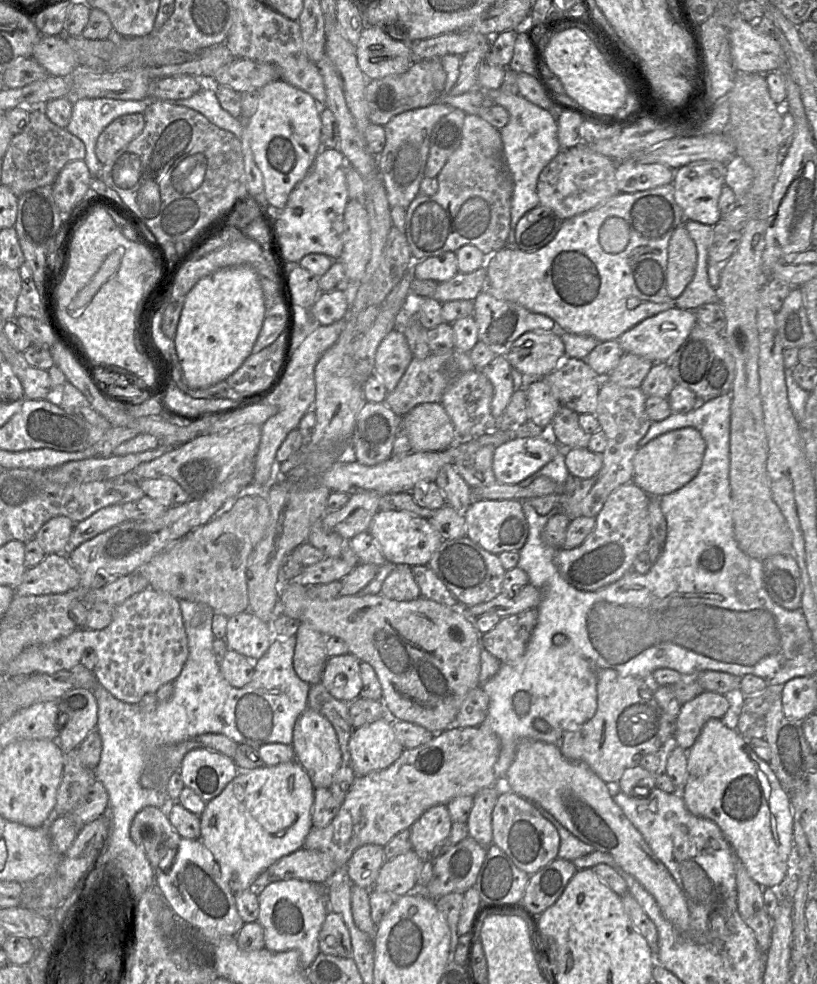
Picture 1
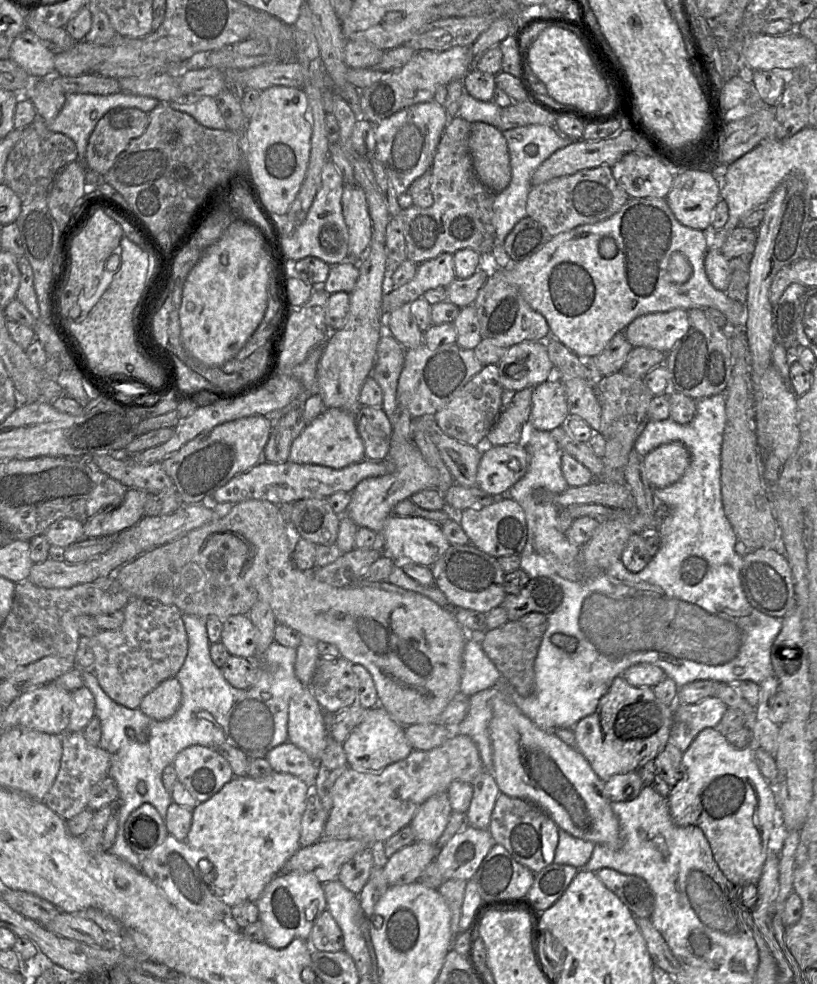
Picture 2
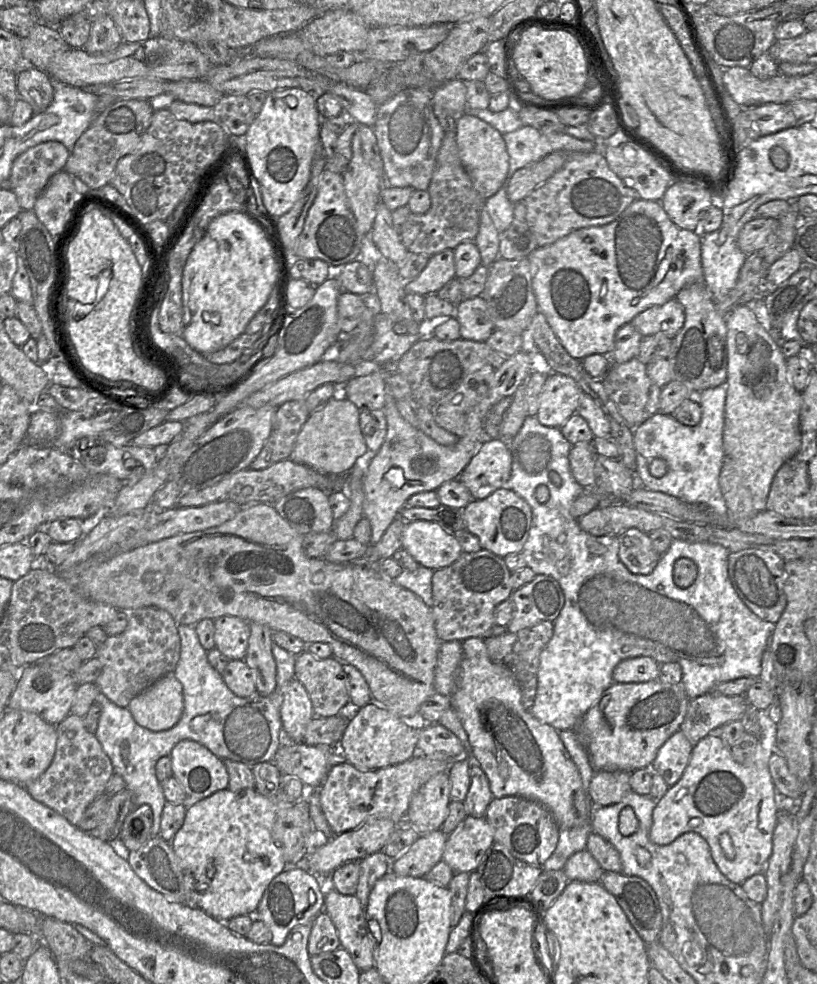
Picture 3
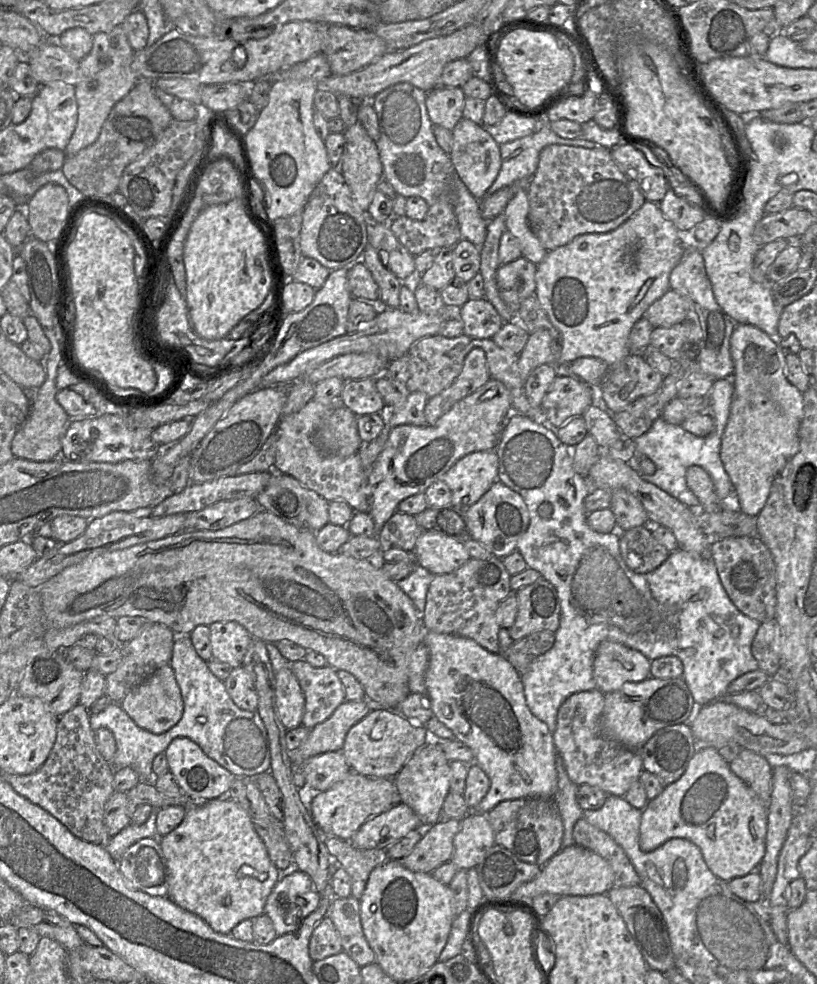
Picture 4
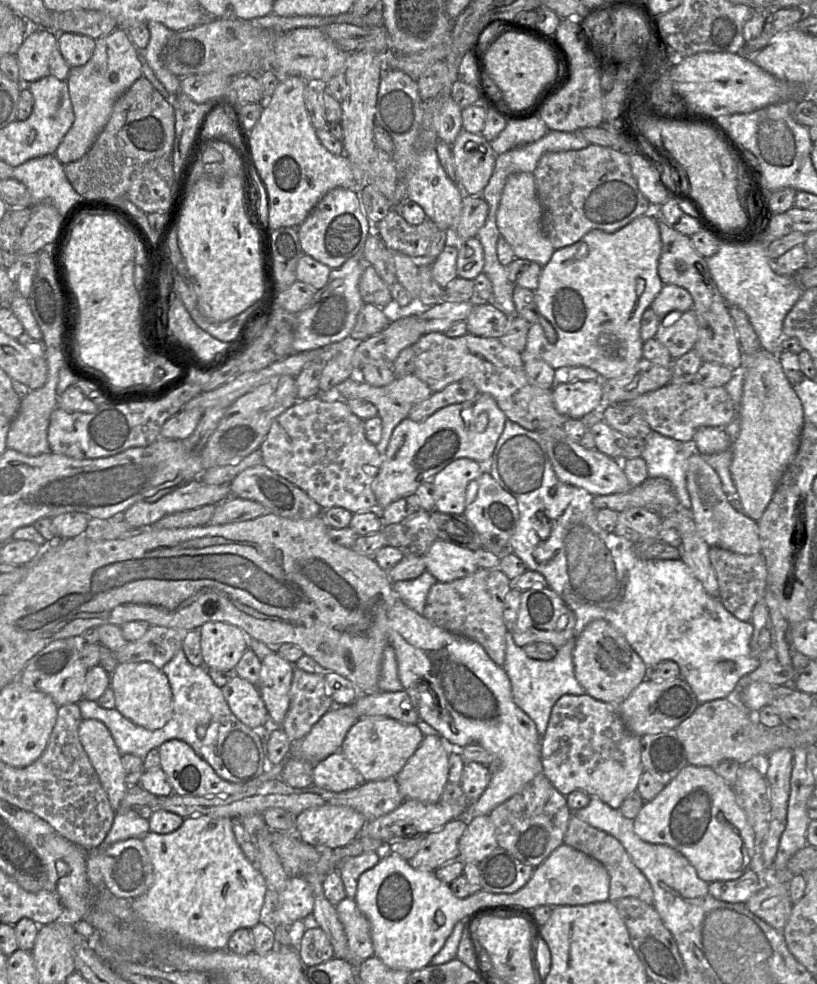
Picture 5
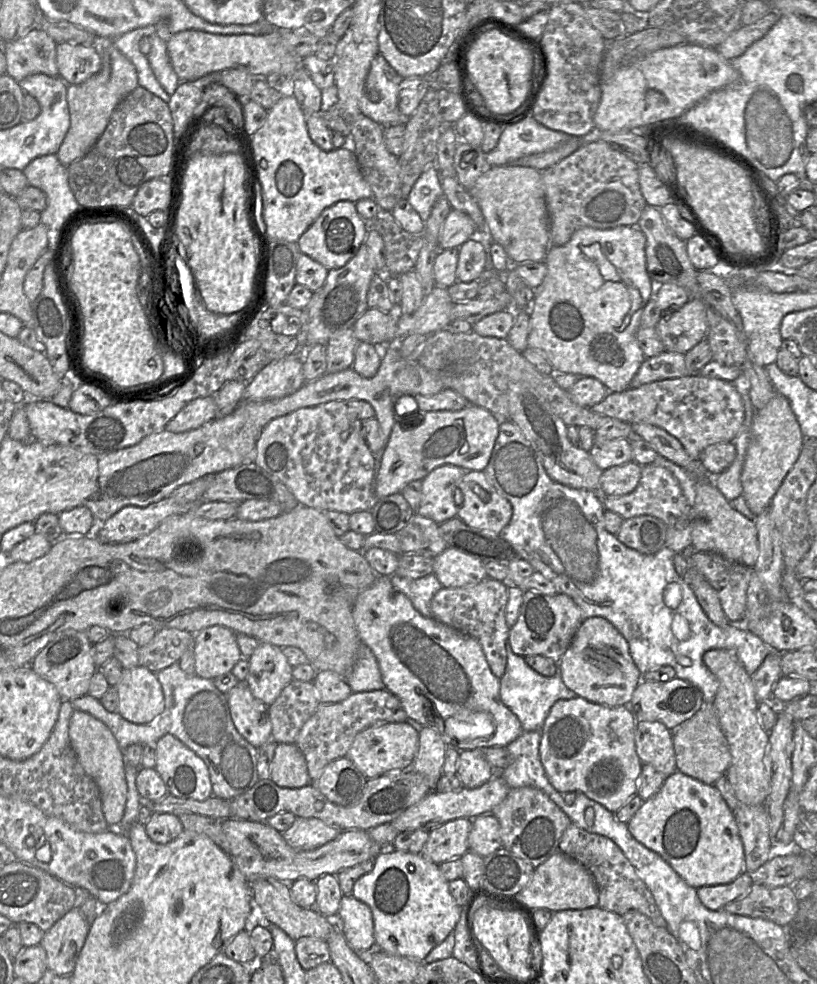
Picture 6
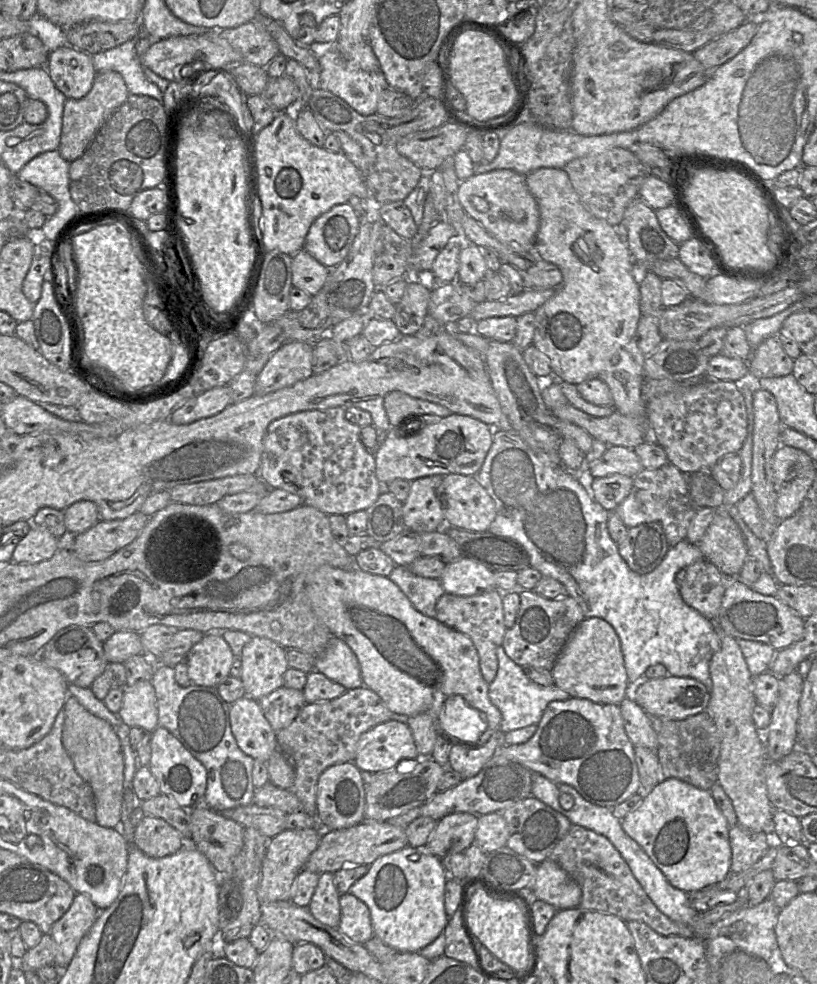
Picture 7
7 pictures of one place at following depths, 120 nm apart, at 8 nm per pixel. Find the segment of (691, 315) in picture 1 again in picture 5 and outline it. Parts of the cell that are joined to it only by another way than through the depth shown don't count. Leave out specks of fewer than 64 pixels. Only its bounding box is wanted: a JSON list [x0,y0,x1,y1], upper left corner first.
[650,285,693,320]

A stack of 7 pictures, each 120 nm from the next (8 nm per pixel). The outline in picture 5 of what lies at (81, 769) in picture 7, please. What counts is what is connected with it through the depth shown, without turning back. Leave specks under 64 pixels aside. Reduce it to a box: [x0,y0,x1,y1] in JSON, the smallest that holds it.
[78,719,127,812]

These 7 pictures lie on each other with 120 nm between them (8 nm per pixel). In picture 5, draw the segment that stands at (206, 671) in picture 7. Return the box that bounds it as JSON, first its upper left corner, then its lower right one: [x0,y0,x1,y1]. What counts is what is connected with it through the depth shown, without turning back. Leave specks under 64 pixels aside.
[199,622,248,670]

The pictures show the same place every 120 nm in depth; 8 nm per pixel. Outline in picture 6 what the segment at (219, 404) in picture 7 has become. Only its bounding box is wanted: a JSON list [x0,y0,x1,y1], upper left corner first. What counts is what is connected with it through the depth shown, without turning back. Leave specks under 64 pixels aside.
[165,396,216,433]

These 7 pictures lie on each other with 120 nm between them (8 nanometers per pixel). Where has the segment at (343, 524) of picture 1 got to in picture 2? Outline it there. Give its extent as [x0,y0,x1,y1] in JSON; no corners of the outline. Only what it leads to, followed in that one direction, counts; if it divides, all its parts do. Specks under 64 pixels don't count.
[345,431,438,534]

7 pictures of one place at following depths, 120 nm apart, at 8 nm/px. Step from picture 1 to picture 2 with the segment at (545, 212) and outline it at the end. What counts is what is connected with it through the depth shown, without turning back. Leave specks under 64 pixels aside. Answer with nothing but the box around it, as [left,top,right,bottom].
[503,215,550,261]

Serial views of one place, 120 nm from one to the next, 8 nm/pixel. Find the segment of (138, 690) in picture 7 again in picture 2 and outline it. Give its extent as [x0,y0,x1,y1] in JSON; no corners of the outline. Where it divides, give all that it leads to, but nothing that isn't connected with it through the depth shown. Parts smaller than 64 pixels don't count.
[139,677,181,721]

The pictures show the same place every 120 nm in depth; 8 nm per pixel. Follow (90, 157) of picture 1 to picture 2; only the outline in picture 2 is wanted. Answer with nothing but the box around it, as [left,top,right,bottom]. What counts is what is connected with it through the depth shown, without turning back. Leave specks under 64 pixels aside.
[45,92,160,163]

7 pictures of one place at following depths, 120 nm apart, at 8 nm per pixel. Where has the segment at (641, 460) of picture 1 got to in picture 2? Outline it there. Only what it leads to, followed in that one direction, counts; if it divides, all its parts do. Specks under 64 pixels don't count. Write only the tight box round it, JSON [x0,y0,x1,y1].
[643,442,690,488]

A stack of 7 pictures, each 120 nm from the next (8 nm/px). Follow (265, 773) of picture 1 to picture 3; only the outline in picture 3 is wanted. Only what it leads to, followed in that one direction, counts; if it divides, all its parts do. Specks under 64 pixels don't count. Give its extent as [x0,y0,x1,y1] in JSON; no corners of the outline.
[170,774,303,922]

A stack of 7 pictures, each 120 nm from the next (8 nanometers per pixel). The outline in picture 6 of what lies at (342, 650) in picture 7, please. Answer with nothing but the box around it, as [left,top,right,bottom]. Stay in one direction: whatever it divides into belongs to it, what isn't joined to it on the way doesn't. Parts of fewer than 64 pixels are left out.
[345,644,385,692]

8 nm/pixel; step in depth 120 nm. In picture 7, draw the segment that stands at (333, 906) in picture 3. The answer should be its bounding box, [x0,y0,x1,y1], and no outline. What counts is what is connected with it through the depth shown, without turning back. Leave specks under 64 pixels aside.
[338,893,374,945]

